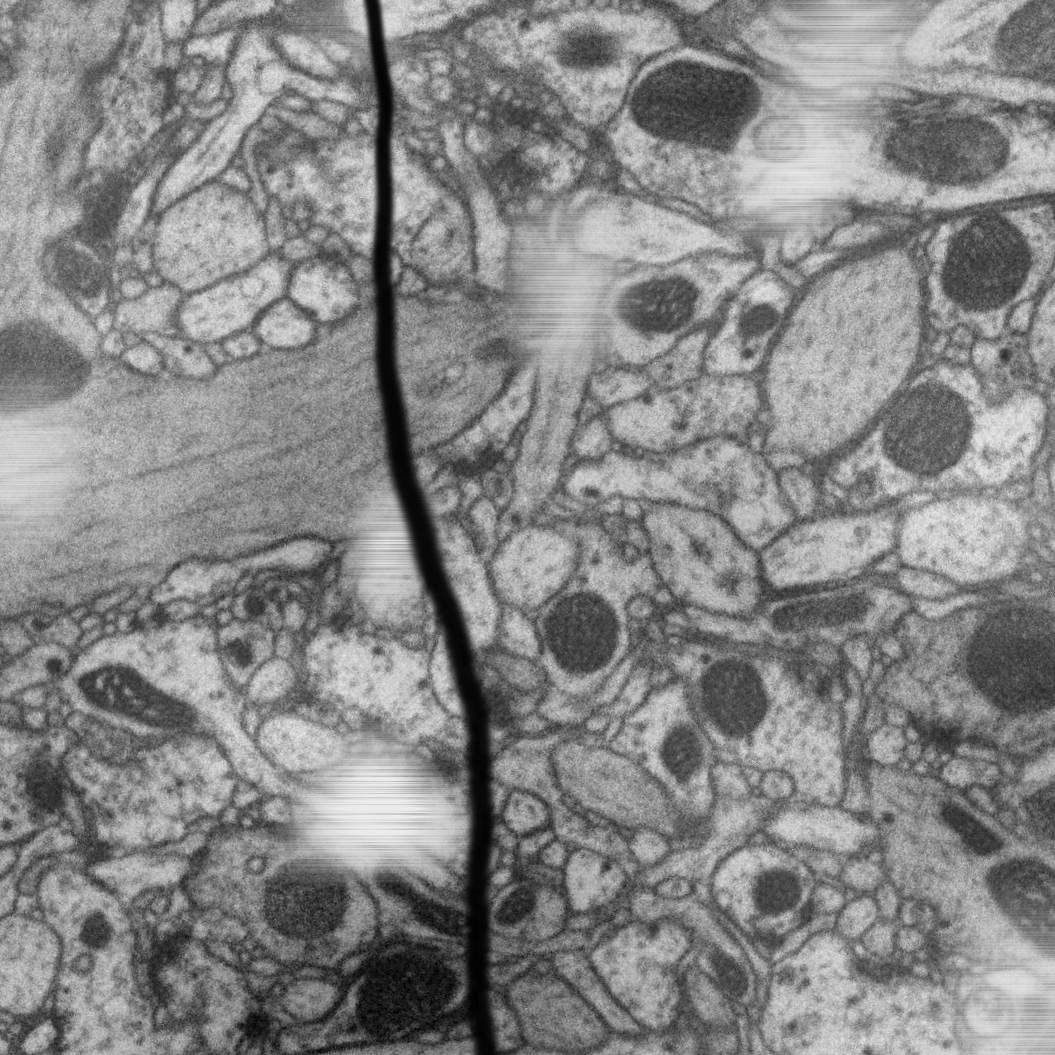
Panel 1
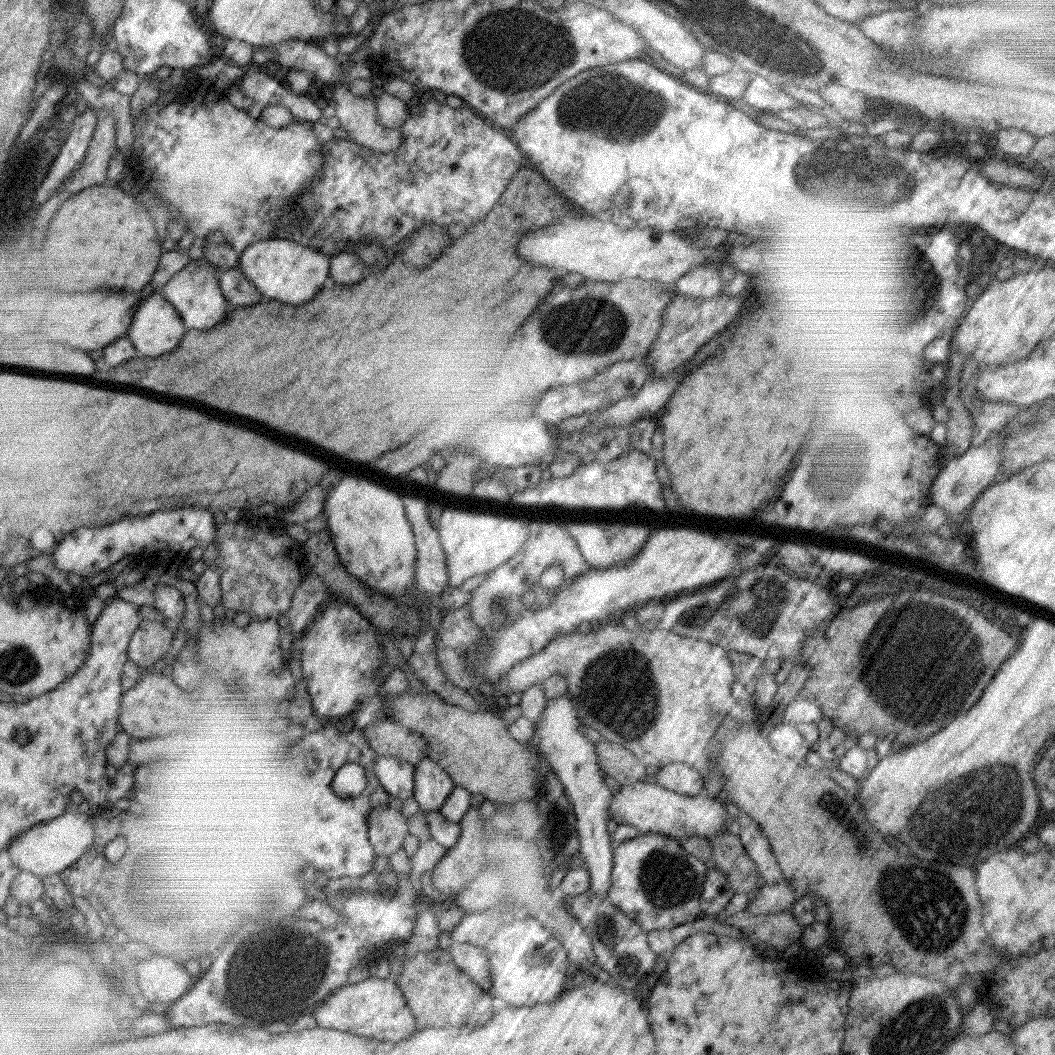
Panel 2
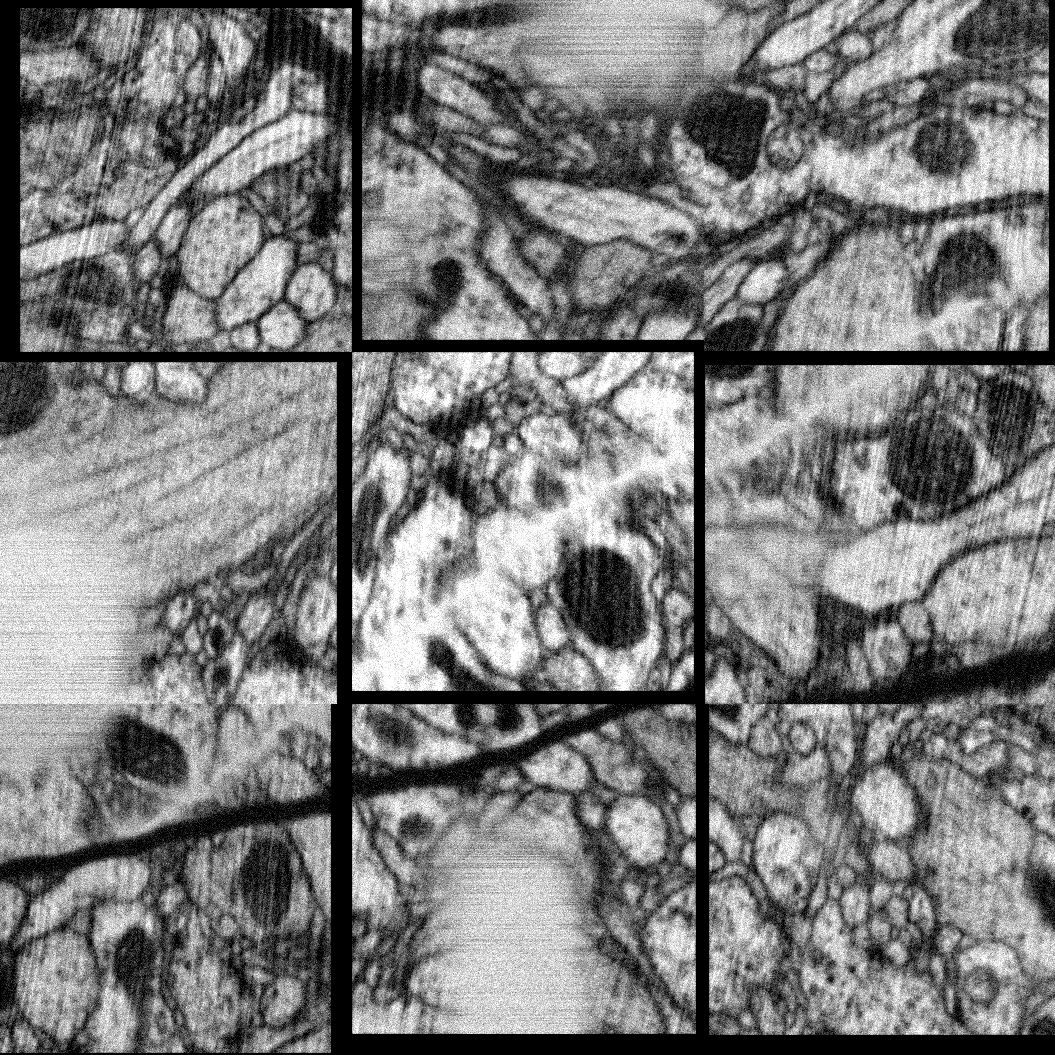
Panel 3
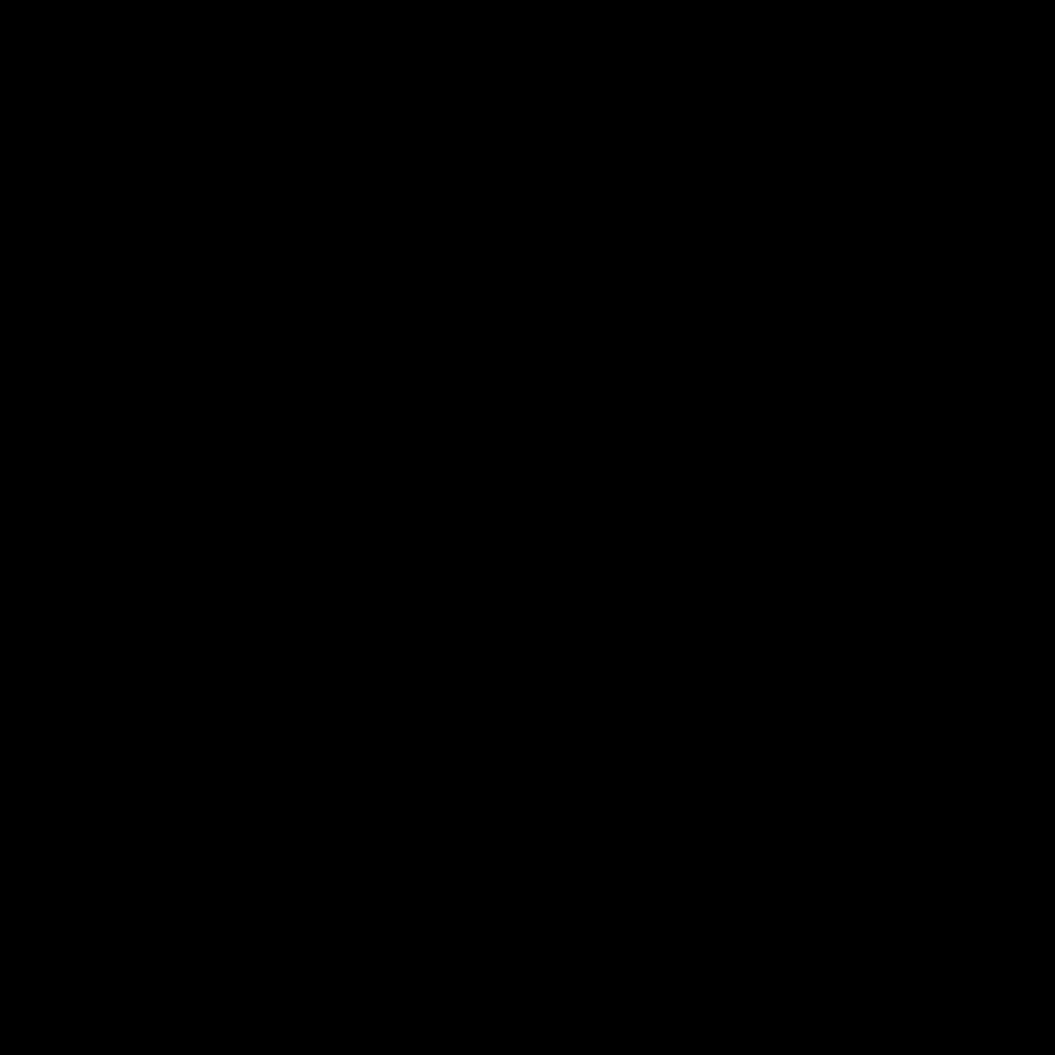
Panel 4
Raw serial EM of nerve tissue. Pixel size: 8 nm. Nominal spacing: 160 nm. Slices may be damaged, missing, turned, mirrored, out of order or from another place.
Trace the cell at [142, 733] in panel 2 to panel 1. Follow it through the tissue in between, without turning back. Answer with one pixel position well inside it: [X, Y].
[299, 746]

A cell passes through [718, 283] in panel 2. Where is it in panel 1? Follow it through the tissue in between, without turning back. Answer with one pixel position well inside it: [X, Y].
[797, 240]

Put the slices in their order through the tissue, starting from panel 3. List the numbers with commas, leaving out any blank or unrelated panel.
3, 1, 2

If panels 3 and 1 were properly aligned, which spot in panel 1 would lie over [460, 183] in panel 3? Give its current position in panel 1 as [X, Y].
[470, 200]

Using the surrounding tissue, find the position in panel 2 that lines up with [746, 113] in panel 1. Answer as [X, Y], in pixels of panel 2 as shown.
[670, 126]

